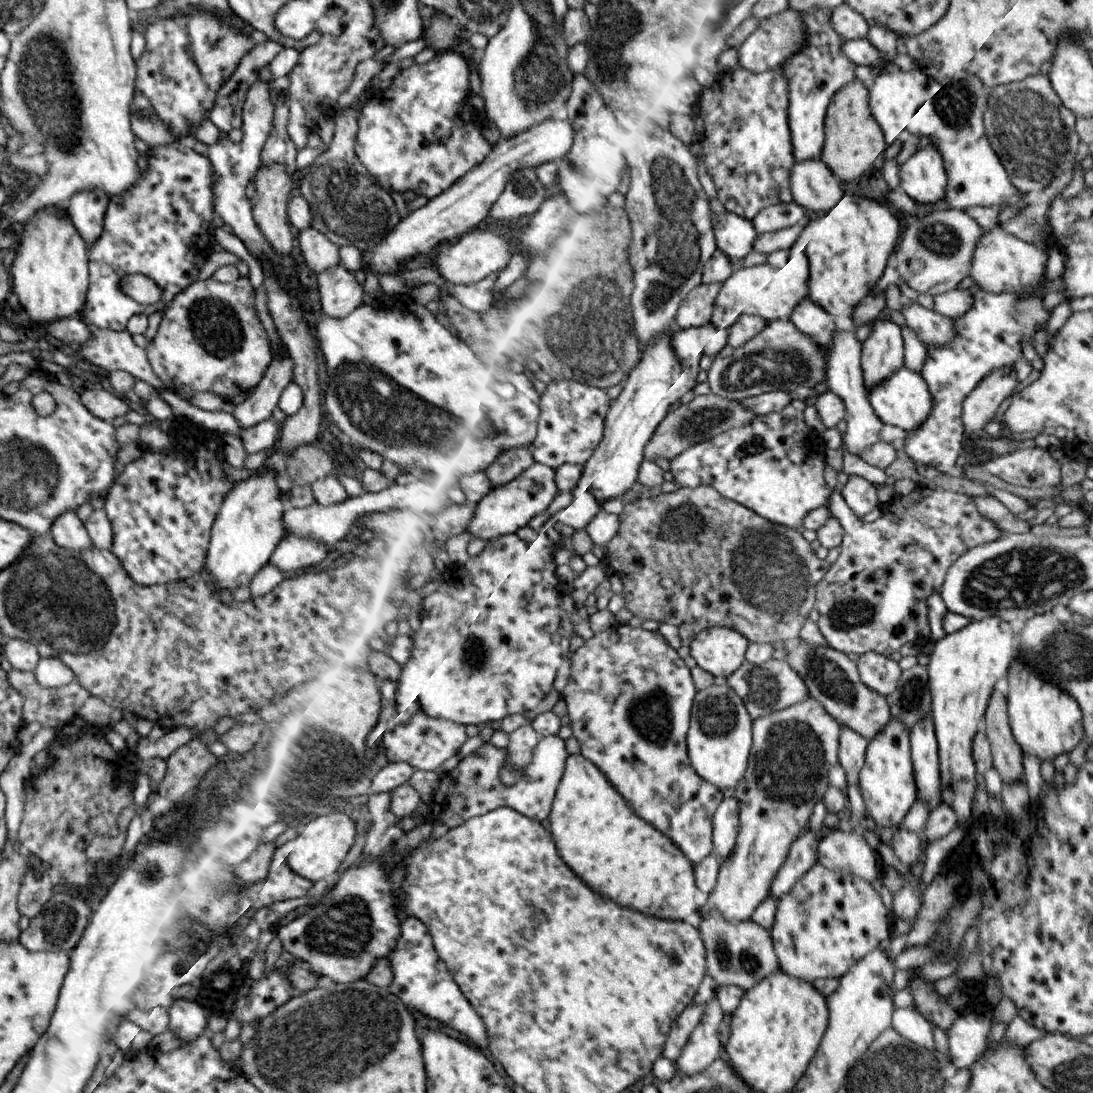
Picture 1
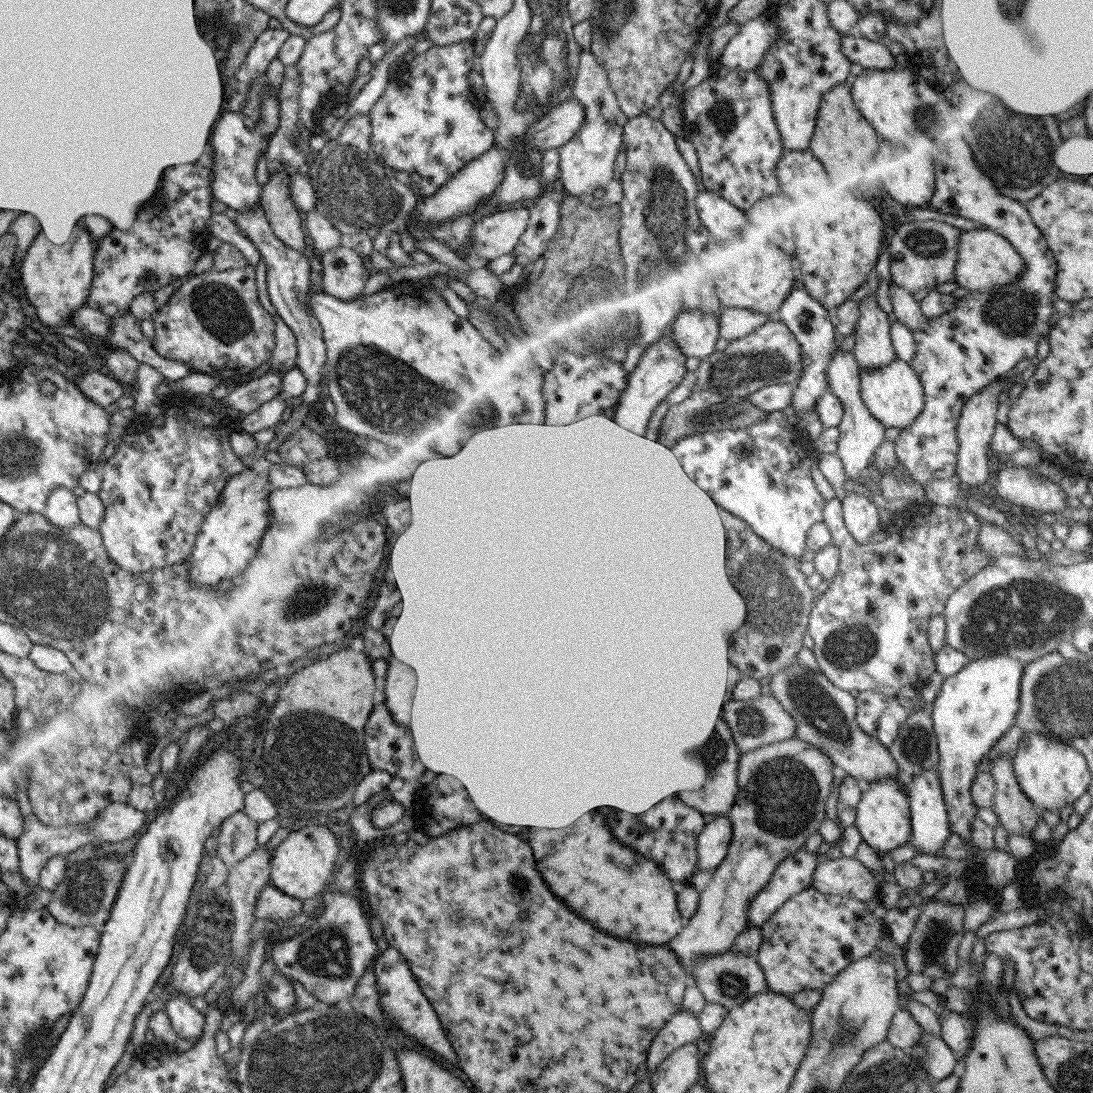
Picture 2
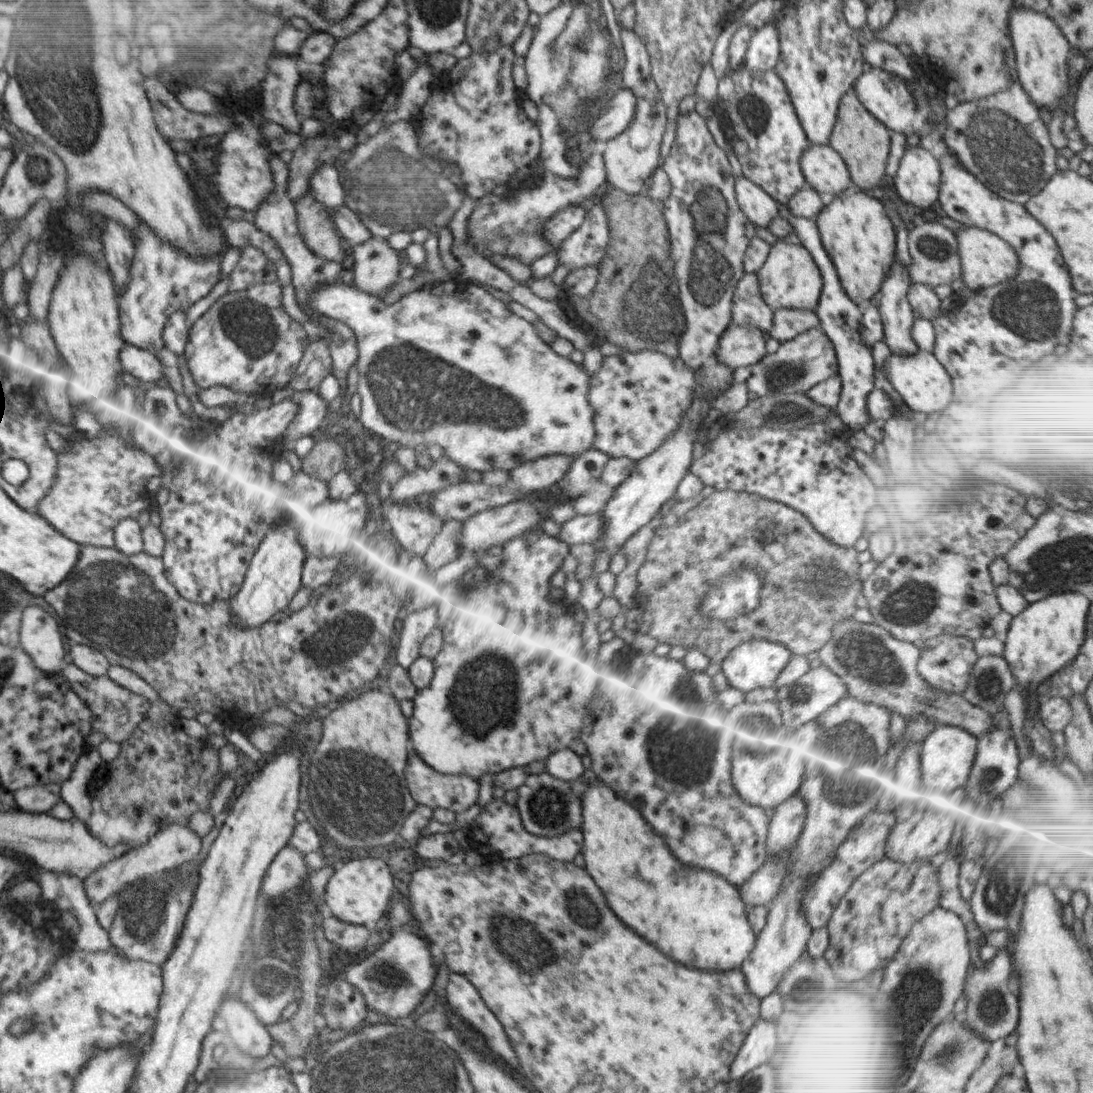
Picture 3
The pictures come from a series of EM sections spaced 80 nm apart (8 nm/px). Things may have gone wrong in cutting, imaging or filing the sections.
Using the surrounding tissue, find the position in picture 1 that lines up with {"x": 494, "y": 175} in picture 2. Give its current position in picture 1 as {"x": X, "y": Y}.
{"x": 485, "y": 189}

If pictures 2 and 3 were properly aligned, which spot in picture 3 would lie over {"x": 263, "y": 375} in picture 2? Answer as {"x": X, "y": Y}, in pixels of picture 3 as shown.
{"x": 295, "y": 388}

